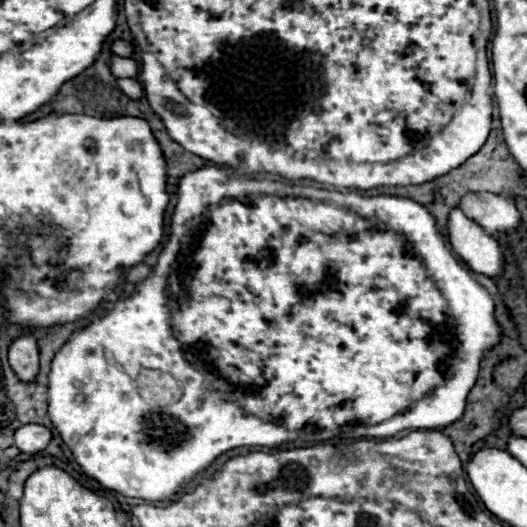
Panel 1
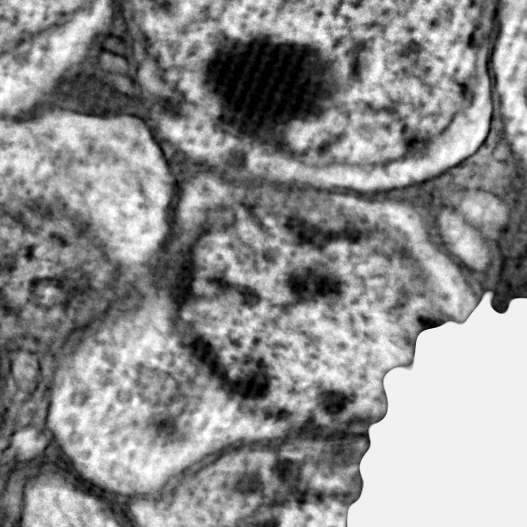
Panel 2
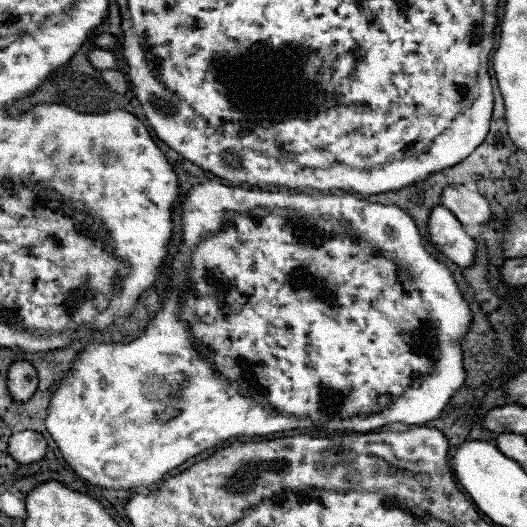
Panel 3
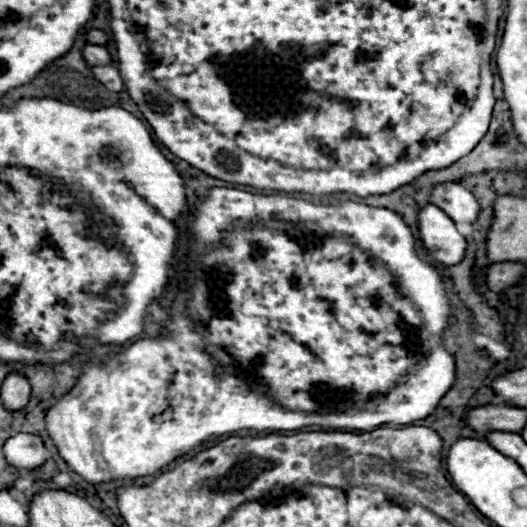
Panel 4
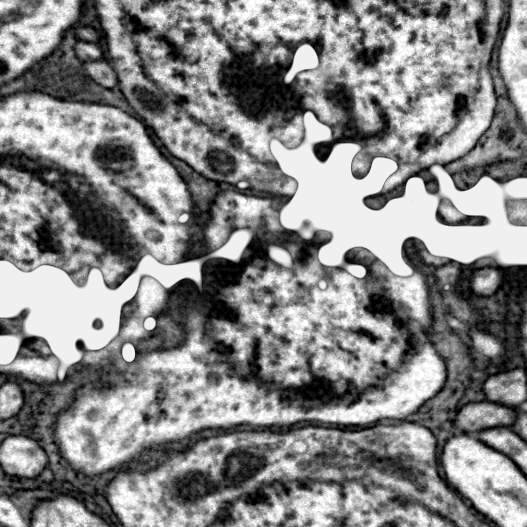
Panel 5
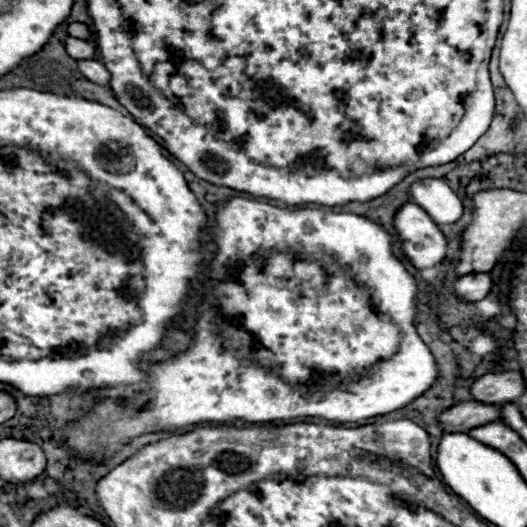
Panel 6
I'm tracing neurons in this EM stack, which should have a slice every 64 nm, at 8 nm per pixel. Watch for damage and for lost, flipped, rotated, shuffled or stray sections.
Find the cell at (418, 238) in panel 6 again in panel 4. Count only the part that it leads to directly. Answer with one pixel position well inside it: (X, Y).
(438, 234)

